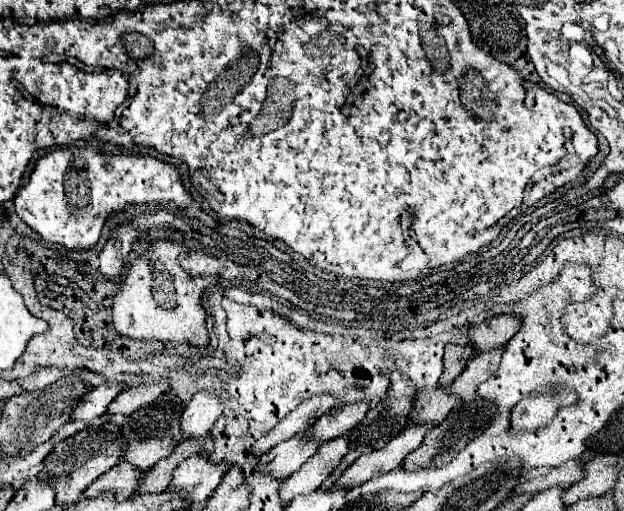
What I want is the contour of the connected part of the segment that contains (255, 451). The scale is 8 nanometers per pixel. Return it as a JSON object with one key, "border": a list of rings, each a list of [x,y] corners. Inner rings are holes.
{"border":[[[321,395],[321,397],[313,397],[313,399],[303,401],[283,421],[279,421],[275,425],[275,429],[271,429],[267,435],[263,435],[261,439],[257,439],[251,445],[249,453],[253,457],[259,457],[263,453],[271,451],[281,441],[287,441],[287,439],[295,437],[297,433],[309,429],[311,423],[315,423],[315,419],[319,419],[323,413],[327,413],[333,405],[335,405],[335,399],[331,399],[331,395]]]}

